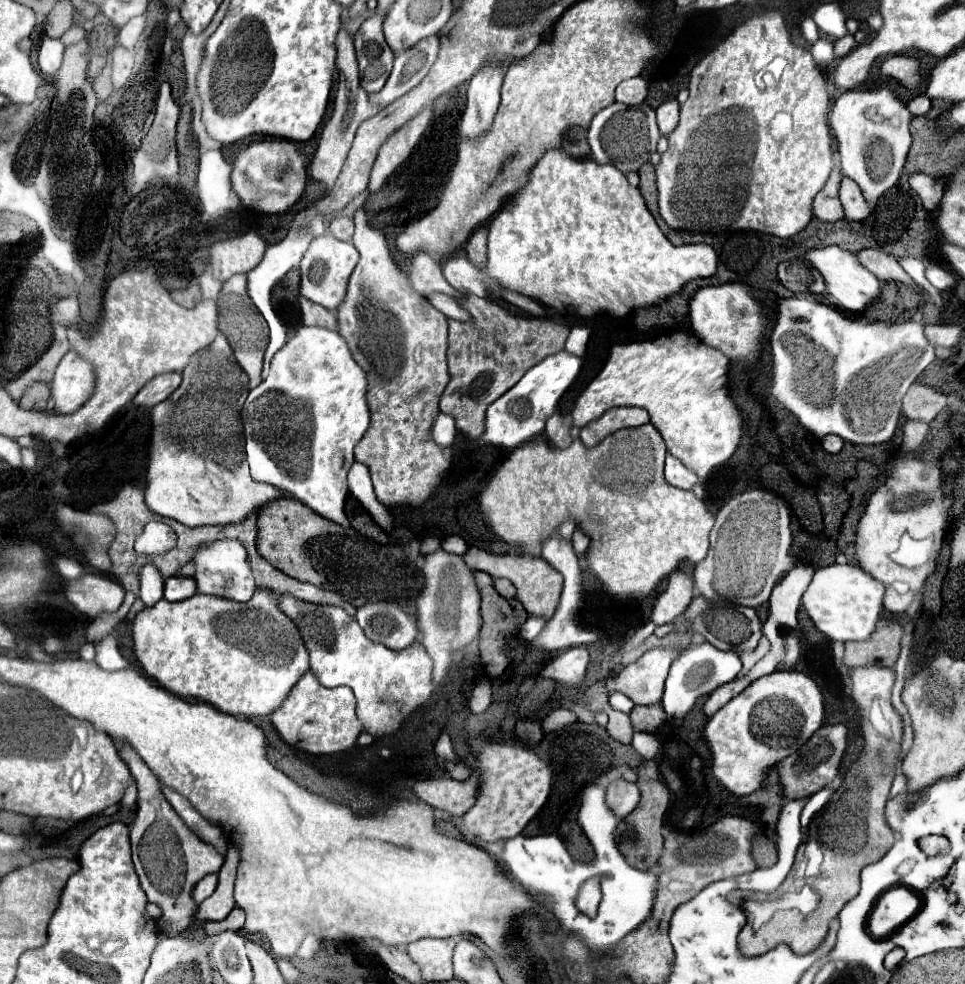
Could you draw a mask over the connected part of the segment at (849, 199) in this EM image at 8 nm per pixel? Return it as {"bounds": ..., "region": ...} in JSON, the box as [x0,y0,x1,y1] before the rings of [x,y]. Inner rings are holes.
{"bounds":[840,176,870,221],"region":[[[842,176],[842,182],[840,182],[840,202],[842,202],[846,220],[860,221],[870,214],[870,208],[862,198],[860,188],[846,176]]]}

